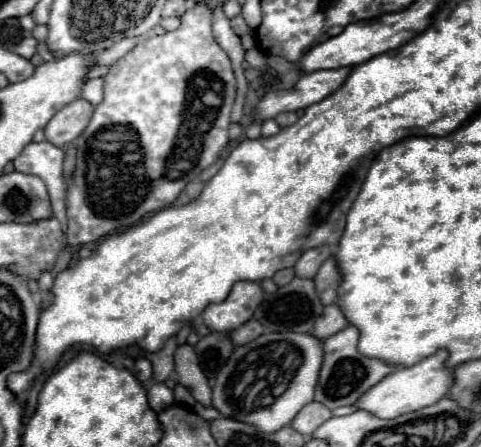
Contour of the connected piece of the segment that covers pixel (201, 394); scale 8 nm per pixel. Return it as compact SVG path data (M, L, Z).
M189 343L181 345L175 351L175 373L177 373L177 381L185 385L199 403L203 403L205 407L211 405L209 381L203 375L199 361L197 361L197 353Z

